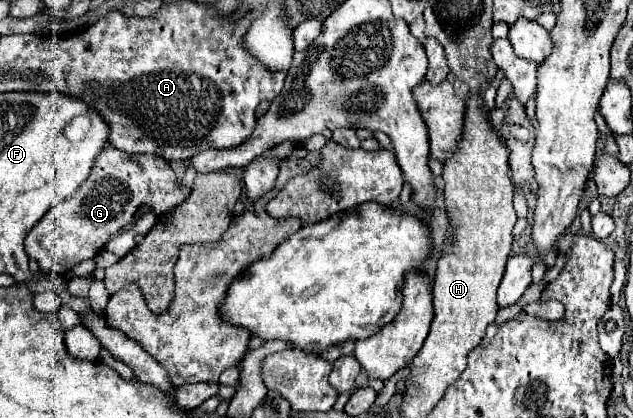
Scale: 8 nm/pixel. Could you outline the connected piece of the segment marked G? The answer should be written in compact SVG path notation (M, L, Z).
M106 146L94 160L92 174L64 202L50 208L24 240L26 254L38 260L40 272L64 276L76 264L94 258L104 244L124 230L140 206L150 206L154 214L166 214L182 204L190 188L176 182L176 174L164 158L154 154L126 154Z

